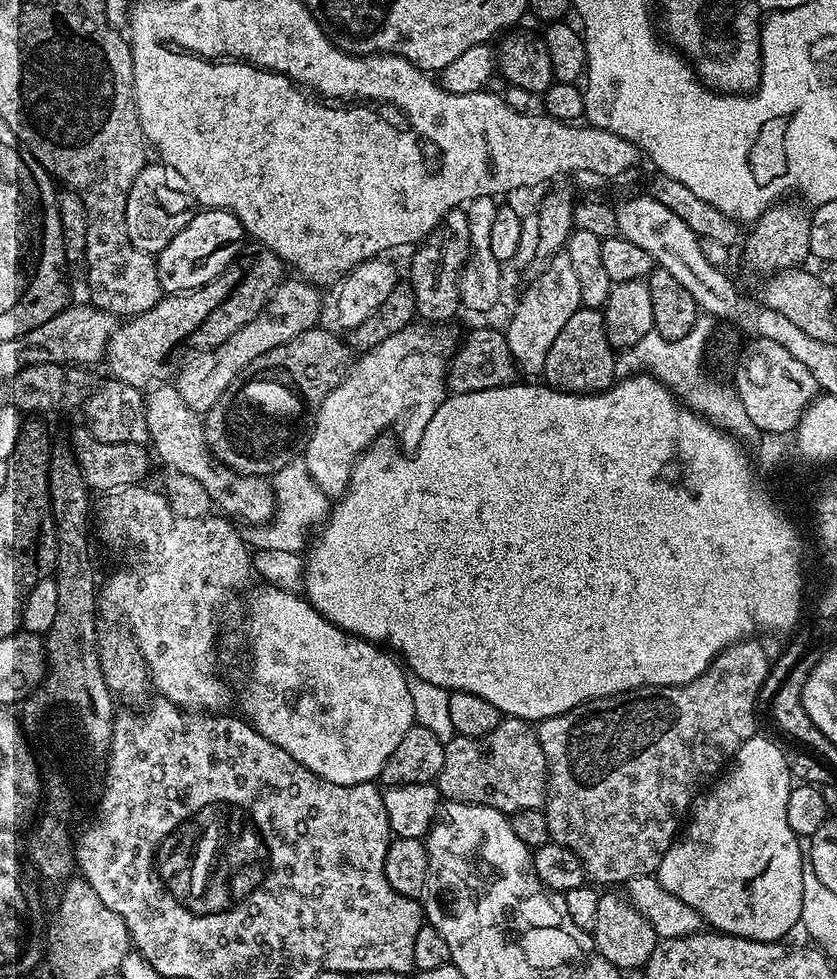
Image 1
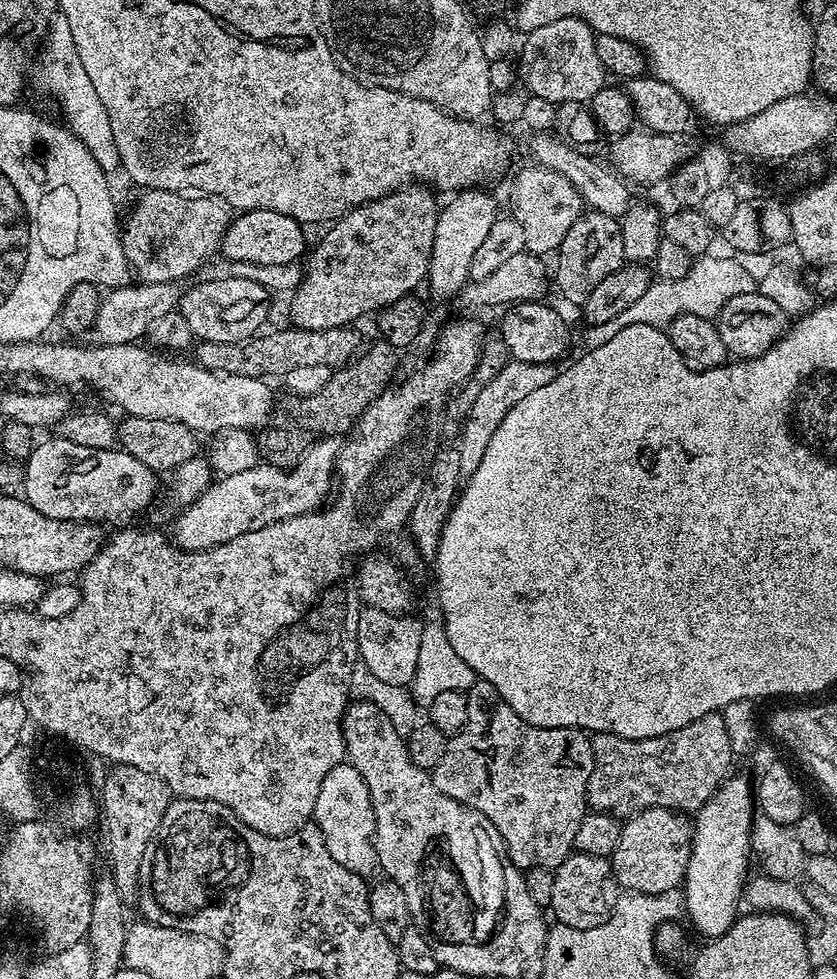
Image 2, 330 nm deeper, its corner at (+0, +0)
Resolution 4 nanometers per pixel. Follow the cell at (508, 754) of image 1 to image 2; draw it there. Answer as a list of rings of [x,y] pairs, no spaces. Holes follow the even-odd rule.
[[[477,678],[469,686],[466,702],[466,726],[451,737],[430,775],[434,786],[474,810],[478,810],[496,828],[496,835],[506,849],[511,863],[521,870],[555,870],[574,851],[574,834],[588,808],[588,783],[594,766],[589,733],[578,728],[539,728],[526,722],[490,686]]]

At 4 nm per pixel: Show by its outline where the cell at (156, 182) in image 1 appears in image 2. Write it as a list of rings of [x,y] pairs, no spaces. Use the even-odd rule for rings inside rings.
[[[149,188],[139,193],[140,201],[132,208],[128,220],[122,224],[124,253],[135,275],[146,284],[176,284],[183,276],[196,272],[204,264],[207,256],[216,256],[220,239],[230,223],[230,212],[223,203],[199,194],[181,194],[170,190]]]

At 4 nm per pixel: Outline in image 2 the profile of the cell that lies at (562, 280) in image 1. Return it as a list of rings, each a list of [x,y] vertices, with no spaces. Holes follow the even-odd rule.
[[[509,359],[507,366],[498,370],[498,374],[494,374],[494,378],[490,378],[490,382],[482,386],[478,398],[474,398],[470,414],[466,414],[464,425],[460,427],[459,437],[454,444],[461,477],[466,478],[474,474],[474,470],[478,468],[478,462],[482,462],[482,457],[486,454],[486,446],[490,446],[490,438],[494,438],[494,430],[498,430],[498,426],[502,424],[502,418],[506,418],[508,411],[518,406],[518,402],[522,402],[522,398],[528,397],[534,390],[546,386],[546,382],[555,378],[557,371],[555,363],[531,364]]]

